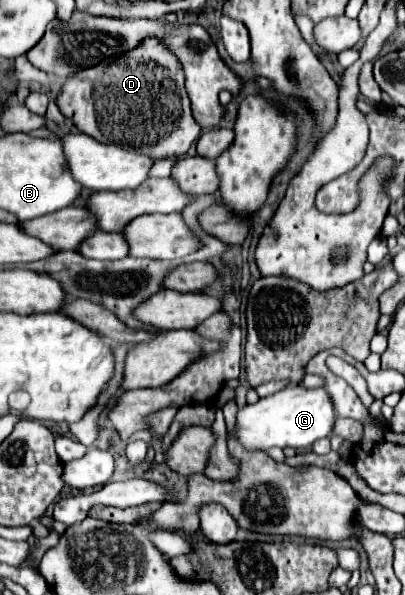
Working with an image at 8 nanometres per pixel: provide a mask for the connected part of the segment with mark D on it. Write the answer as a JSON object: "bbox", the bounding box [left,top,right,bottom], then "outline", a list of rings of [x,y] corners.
{"bbox":[58,38,200,160],"outline":[[[144,38],[136,50],[118,60],[68,76],[58,94],[58,108],[80,132],[98,142],[106,138],[106,142],[144,152],[152,160],[184,156],[200,138],[200,126],[192,118],[184,88],[182,64],[160,38]]]}

